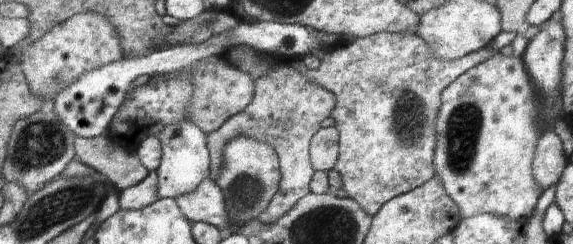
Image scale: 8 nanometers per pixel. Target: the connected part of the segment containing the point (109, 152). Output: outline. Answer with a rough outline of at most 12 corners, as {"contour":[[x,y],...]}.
{"contour":[[75,136],[76,158],[118,192],[148,176],[137,153]]}

